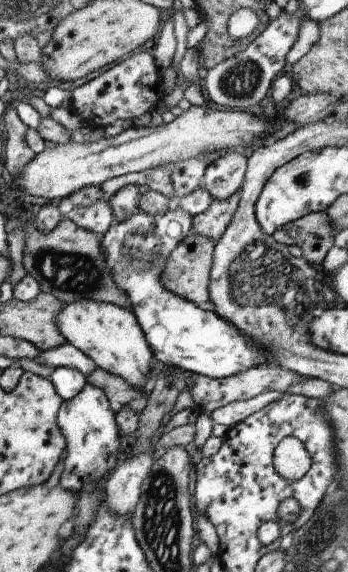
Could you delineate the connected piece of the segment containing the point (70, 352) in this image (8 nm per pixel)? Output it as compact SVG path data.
M67 341L58 347L40 351L40 353L33 359L35 362L47 366L47 368L76 368L86 377L98 367L84 352L76 349Z

